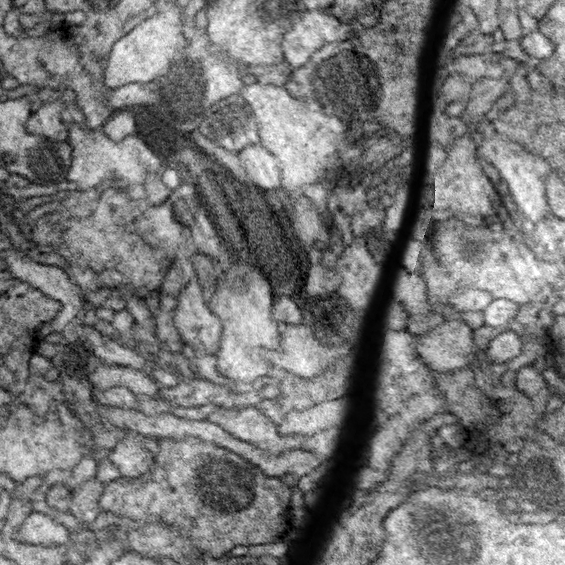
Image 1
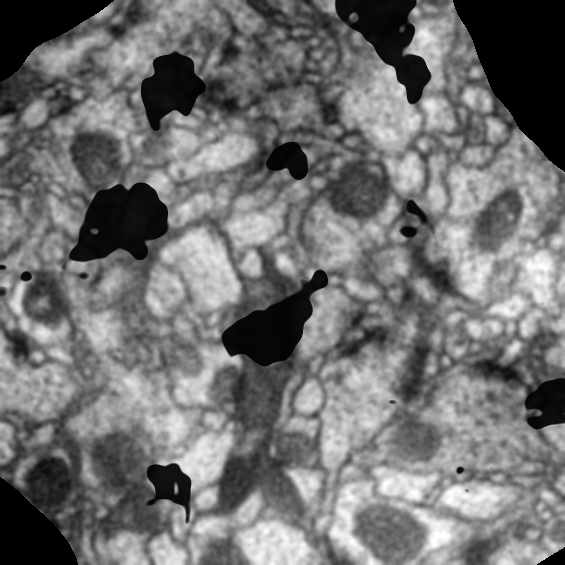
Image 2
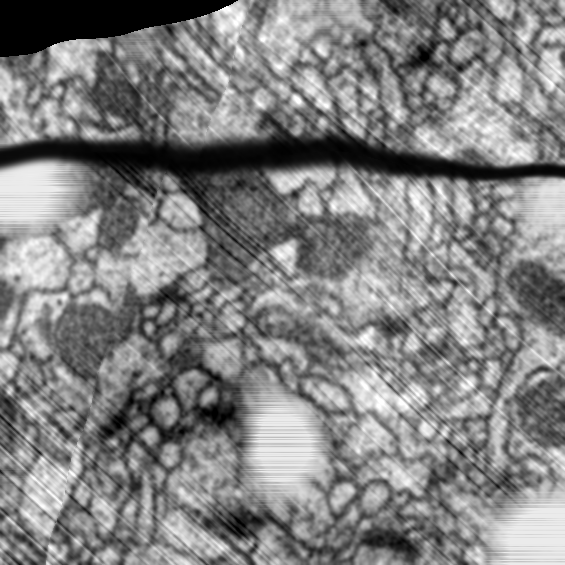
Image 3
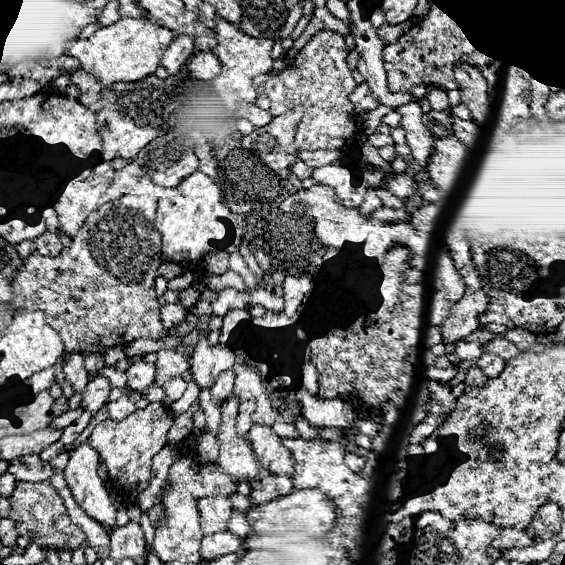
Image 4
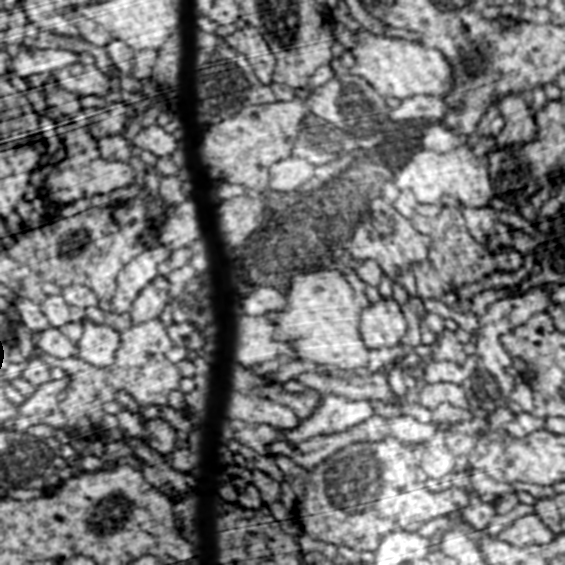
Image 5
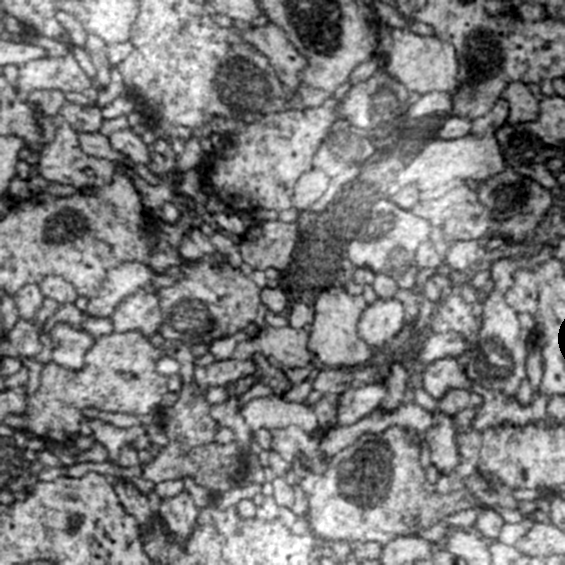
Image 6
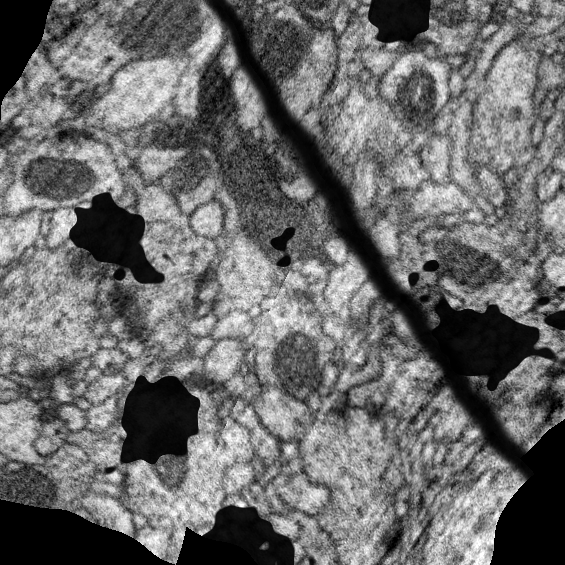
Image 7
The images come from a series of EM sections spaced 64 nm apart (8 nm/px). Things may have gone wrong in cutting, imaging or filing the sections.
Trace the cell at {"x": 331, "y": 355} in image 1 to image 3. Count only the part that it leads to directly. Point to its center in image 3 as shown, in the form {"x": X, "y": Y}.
{"x": 349, "y": 196}

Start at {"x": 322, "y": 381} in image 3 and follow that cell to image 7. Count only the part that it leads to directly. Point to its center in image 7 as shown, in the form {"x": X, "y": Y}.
{"x": 284, "y": 416}

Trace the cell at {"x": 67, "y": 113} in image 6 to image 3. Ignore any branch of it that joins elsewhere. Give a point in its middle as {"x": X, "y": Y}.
{"x": 136, "y": 456}

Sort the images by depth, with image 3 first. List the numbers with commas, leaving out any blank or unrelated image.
3, 4, 1, 5, 6, 2, 7

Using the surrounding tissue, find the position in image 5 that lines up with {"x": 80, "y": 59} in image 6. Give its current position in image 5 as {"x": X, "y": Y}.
{"x": 105, "y": 65}

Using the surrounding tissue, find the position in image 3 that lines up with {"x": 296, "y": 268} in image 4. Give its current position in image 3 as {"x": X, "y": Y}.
{"x": 279, "y": 235}

